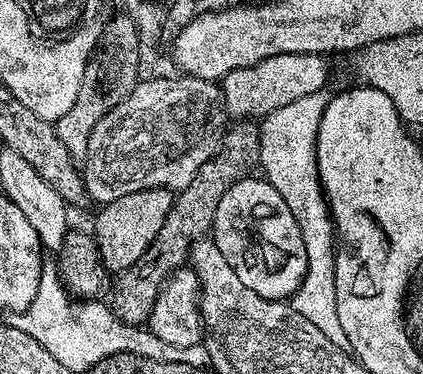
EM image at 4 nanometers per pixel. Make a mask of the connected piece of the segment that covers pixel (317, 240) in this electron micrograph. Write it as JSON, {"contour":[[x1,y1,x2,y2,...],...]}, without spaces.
{"contour":[[324,92,306,94,306,98,298,98,263,117,260,124,259,167,262,172,264,168,263,175,268,183,288,201,288,212,294,214,296,226,302,230,303,244,306,246,304,256,307,274,299,290,290,298,291,306,318,327,330,342,349,351,349,338,338,319,337,282,334,279,335,228,317,174,318,122,322,122,325,103]]}

